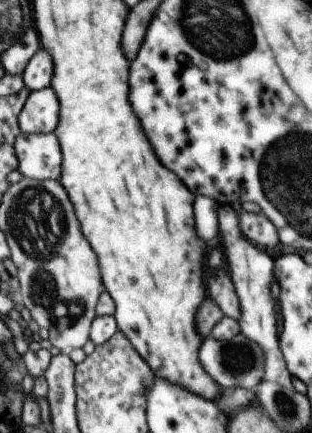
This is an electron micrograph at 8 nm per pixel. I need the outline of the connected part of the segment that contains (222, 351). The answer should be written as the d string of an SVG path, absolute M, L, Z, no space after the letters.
M237 334L231 340L217 340L207 337L200 349L200 361L205 371L209 373L223 388L239 387L255 393L255 387L261 383L265 375L265 353L249 337Z

